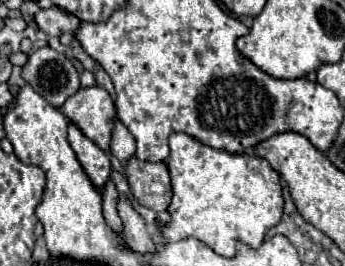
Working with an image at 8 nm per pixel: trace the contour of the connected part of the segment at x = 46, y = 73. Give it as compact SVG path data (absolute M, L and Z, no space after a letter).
M49 46L29 54L23 66L23 78L55 108L61 108L63 102L81 88L79 74L71 60Z

